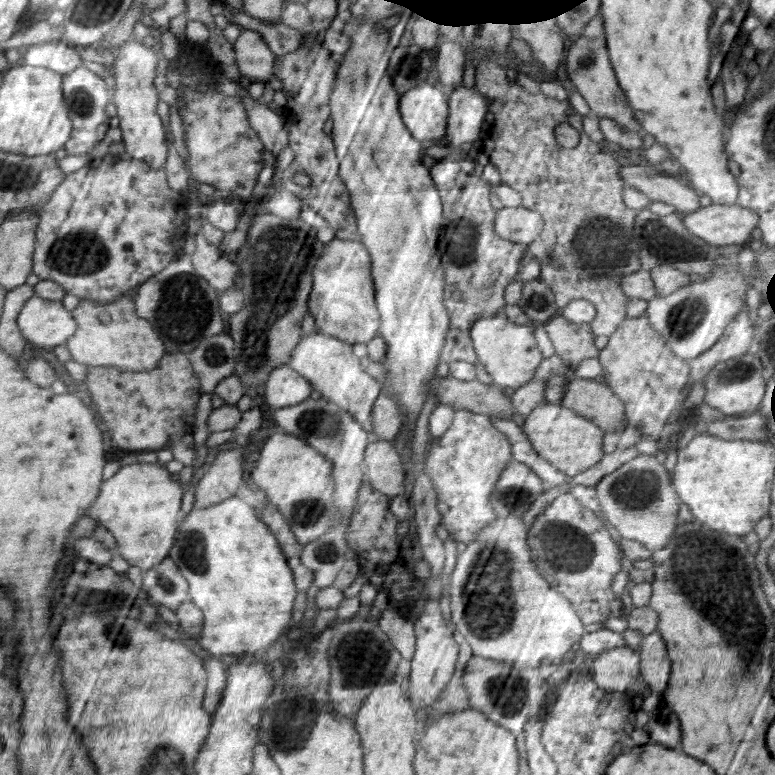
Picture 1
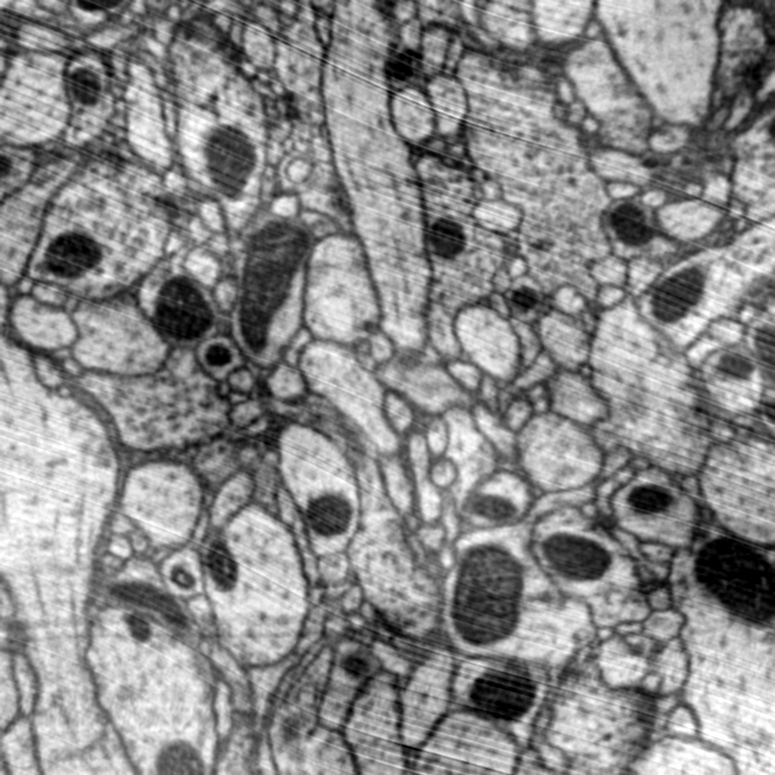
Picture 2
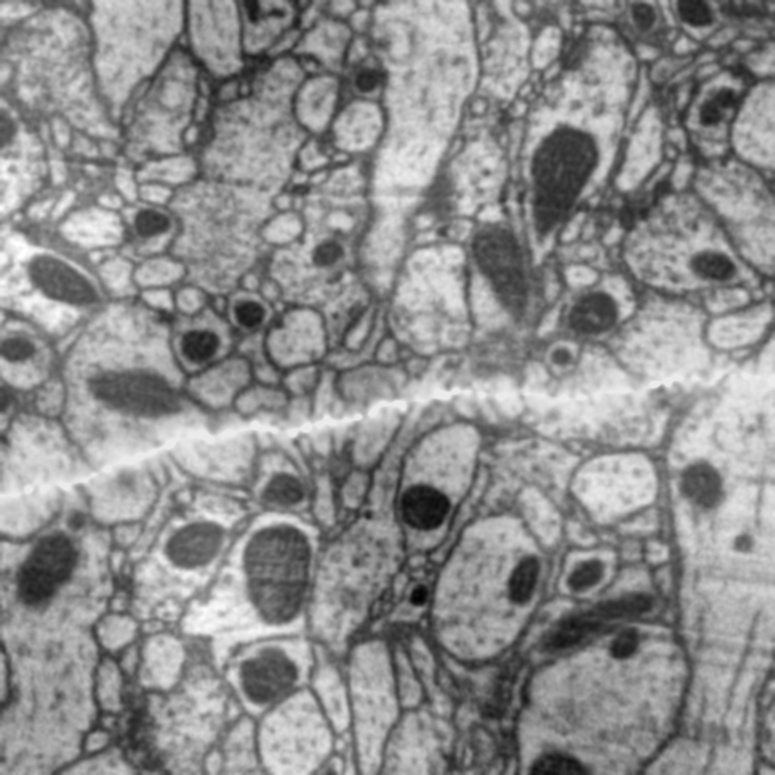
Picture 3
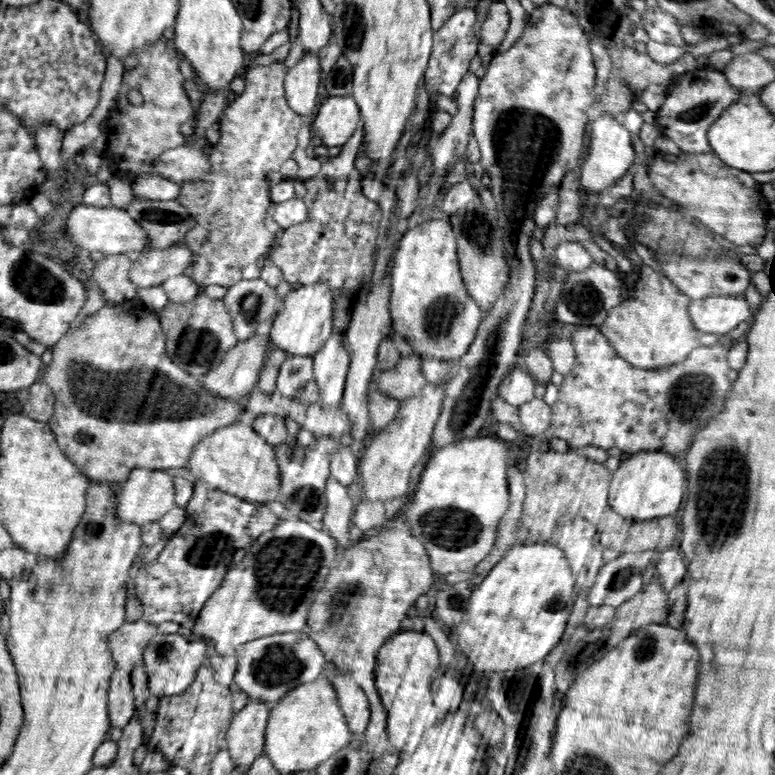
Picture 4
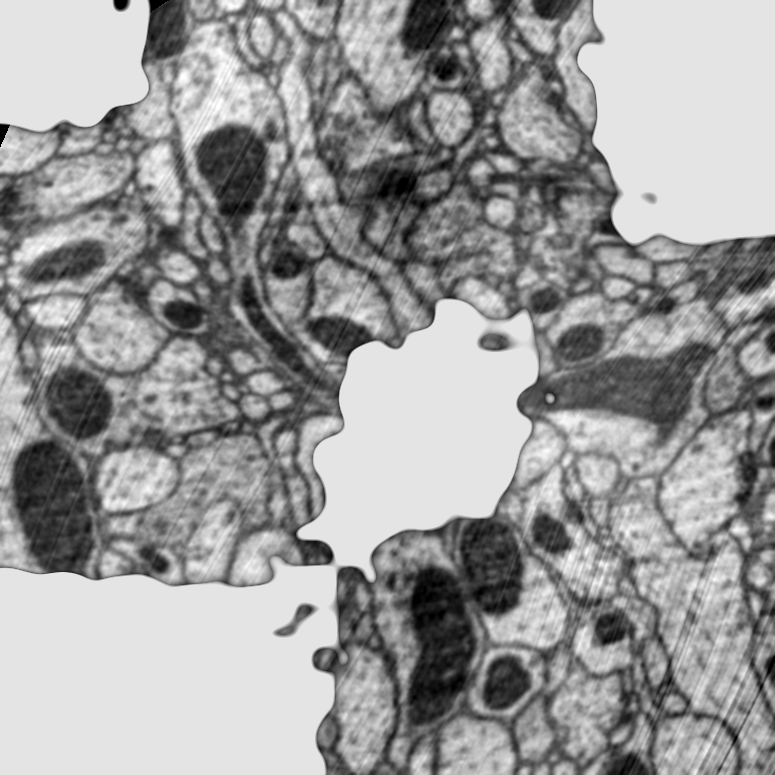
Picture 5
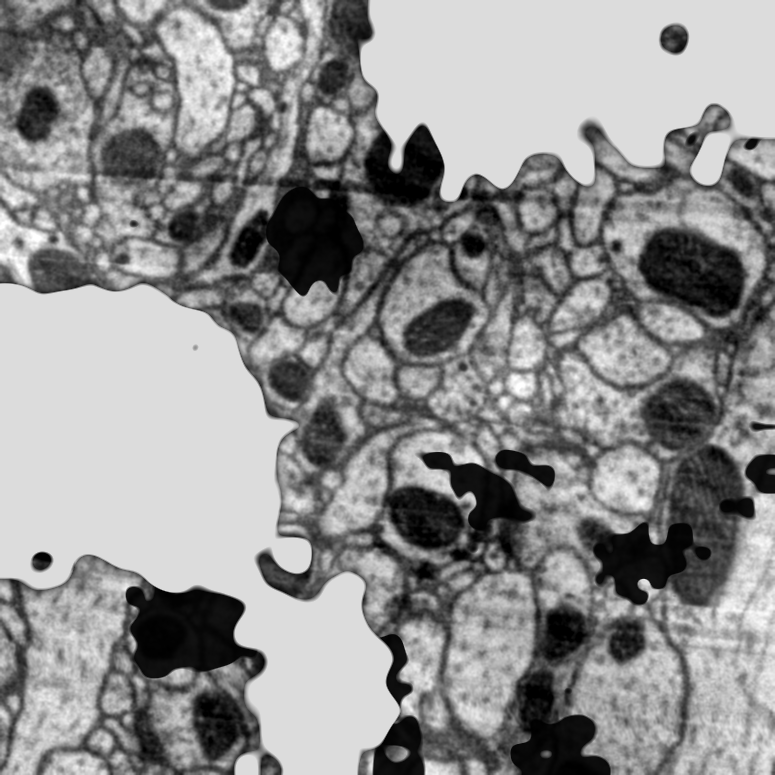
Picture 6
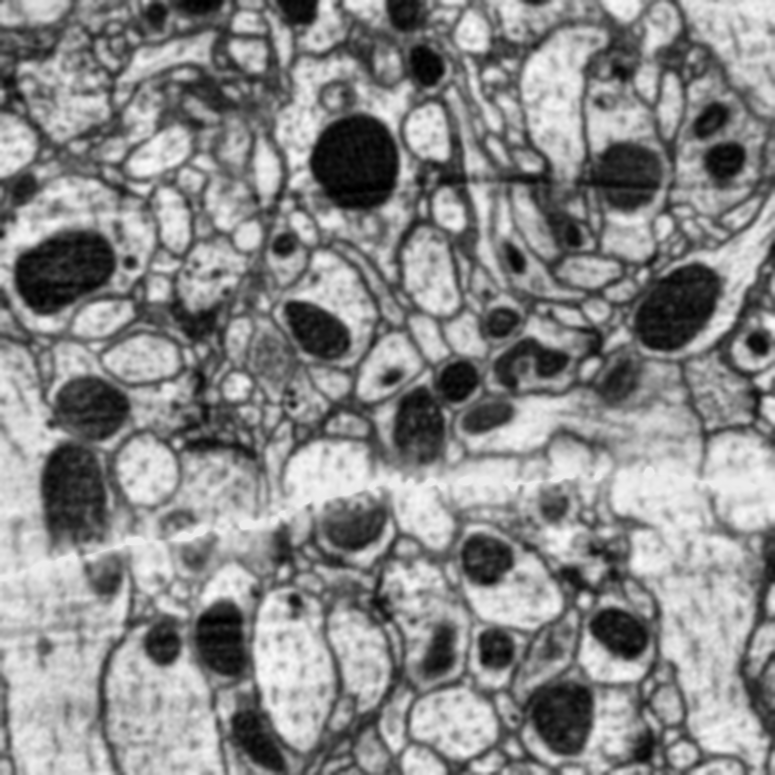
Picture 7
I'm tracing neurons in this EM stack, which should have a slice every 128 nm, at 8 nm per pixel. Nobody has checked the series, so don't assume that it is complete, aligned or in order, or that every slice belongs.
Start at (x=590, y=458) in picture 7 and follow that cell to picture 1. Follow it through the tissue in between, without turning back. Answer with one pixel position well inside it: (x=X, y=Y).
(x=638, y=498)

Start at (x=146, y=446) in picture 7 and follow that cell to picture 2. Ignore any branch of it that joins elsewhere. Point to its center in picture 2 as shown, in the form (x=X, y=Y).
(x=162, y=497)

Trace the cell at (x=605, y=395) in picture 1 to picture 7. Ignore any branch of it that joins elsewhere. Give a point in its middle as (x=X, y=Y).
(x=464, y=333)

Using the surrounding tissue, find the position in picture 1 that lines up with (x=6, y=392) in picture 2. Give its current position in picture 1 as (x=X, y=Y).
(x=1, y=390)

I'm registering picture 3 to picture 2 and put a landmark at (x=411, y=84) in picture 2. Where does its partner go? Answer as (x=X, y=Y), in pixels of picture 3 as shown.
(x=365, y=92)

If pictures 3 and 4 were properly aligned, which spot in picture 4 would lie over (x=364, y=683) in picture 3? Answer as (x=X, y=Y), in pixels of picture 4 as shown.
(x=390, y=680)

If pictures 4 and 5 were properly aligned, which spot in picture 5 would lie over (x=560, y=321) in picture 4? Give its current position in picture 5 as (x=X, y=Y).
(x=206, y=334)

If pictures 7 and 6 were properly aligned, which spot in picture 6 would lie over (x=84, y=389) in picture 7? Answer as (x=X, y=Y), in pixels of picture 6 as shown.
(x=687, y=396)

